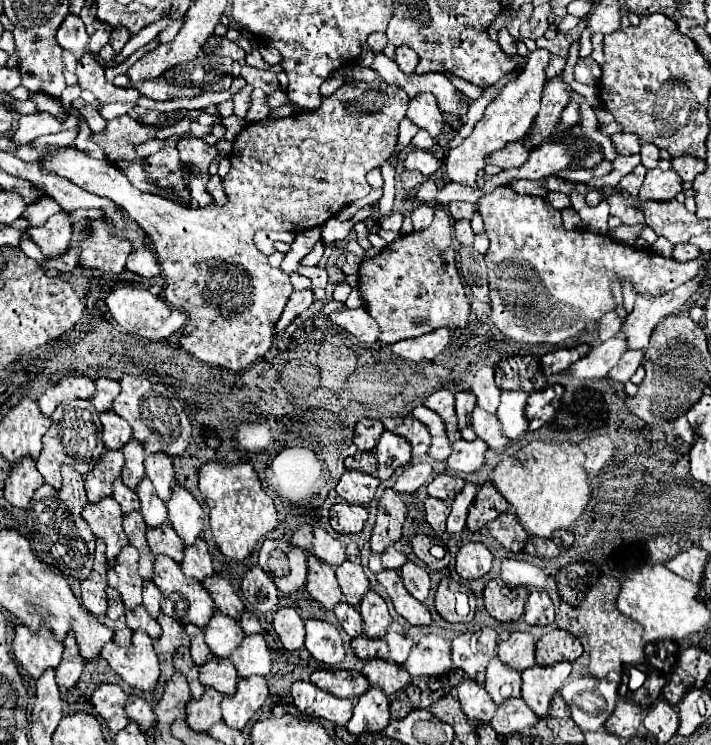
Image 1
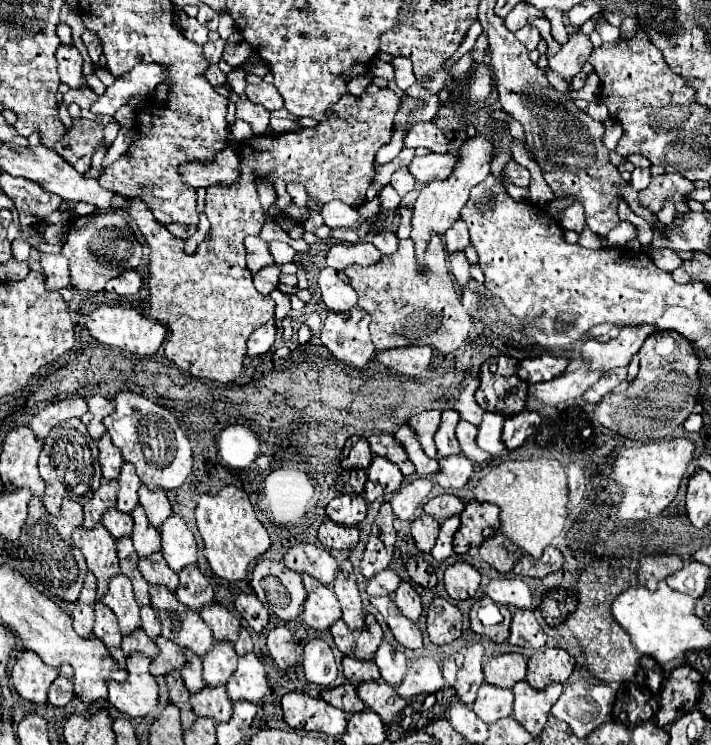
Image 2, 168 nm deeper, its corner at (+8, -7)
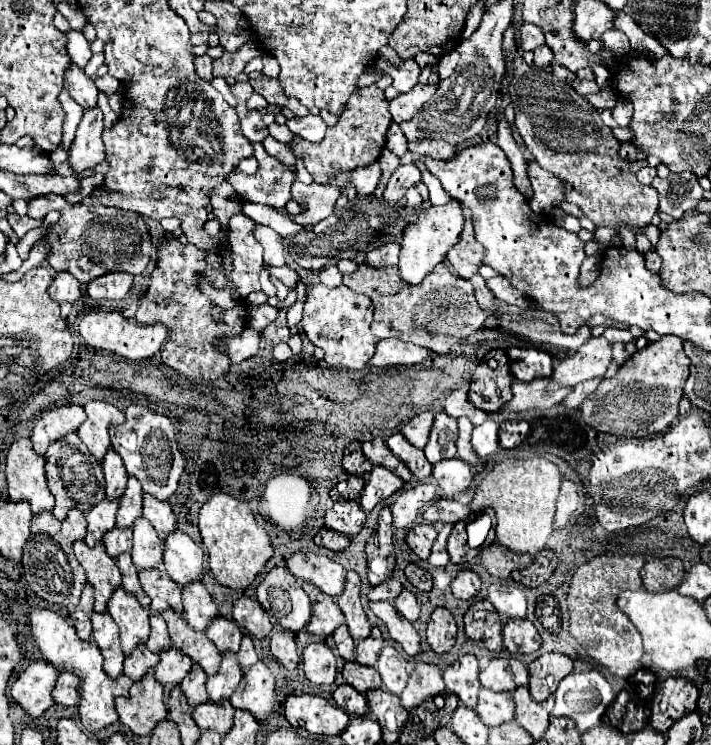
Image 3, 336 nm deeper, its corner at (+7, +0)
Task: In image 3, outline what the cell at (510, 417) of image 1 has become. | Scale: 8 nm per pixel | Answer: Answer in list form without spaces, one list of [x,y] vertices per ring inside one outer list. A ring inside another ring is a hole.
[[[493,420],[483,422],[481,426],[473,428],[473,436],[471,436],[471,446],[475,450],[475,454],[483,460],[487,456],[491,456],[495,450],[499,450],[499,440],[497,440],[497,430],[499,424]]]

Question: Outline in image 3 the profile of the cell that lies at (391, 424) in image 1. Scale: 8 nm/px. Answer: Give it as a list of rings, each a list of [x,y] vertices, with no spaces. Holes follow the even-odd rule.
[[[373,438],[369,442],[363,442],[363,454],[371,464],[387,466],[389,470],[393,470],[405,482],[409,482],[413,478],[413,474],[407,470],[407,466],[401,460],[397,460],[393,456],[393,452],[389,452],[389,448],[385,446],[385,442],[381,438]]]

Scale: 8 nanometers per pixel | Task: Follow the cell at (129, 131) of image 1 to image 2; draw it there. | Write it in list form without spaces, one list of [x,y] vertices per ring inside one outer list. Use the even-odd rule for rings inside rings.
[[[74,121],[74,127],[54,145],[54,151],[62,155],[68,163],[76,165],[80,173],[90,167],[90,159],[94,151],[104,141],[104,131],[96,121]]]

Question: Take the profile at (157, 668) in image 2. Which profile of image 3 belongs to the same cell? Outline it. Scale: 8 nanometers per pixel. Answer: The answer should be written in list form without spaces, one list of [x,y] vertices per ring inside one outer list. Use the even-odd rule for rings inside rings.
[[[171,646],[169,650],[159,654],[159,664],[155,668],[155,680],[161,684],[177,686],[191,670],[191,658],[185,656],[181,650]]]

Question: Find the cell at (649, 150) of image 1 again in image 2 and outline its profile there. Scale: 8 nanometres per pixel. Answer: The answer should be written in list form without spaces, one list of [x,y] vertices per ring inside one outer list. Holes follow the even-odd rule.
[[[636,167],[636,169],[632,171],[630,183],[632,183],[632,187],[634,187],[636,191],[644,189],[644,187],[650,183],[650,169],[640,169],[640,167]]]

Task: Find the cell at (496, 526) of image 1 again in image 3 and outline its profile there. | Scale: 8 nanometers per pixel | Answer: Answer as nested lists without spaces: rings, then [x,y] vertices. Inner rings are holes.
[[[491,544],[481,550],[481,564],[495,578],[509,578],[513,570],[523,570],[529,566],[529,562],[533,562],[529,554],[515,556],[511,550],[499,544]]]

